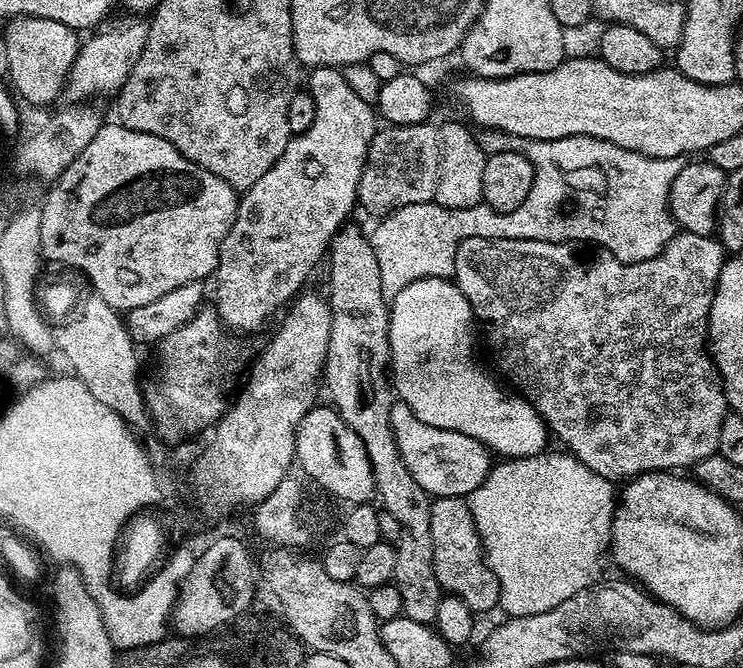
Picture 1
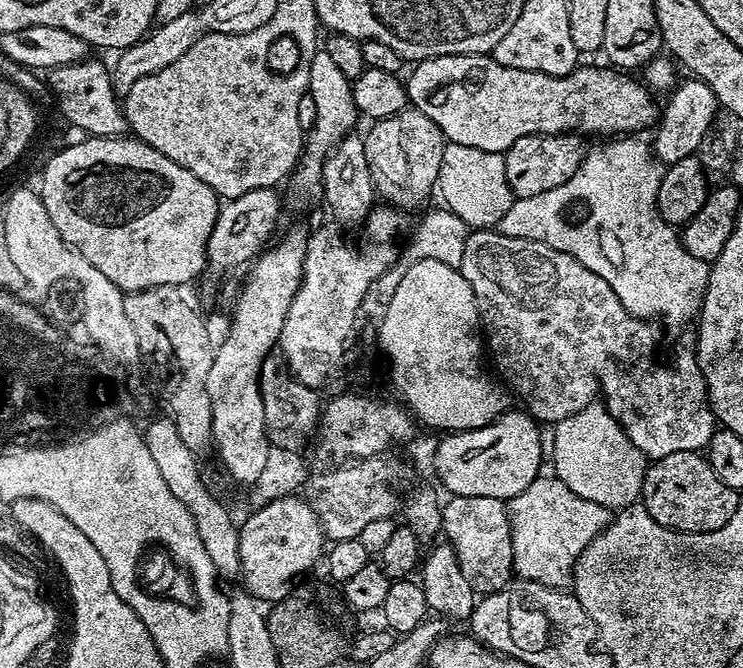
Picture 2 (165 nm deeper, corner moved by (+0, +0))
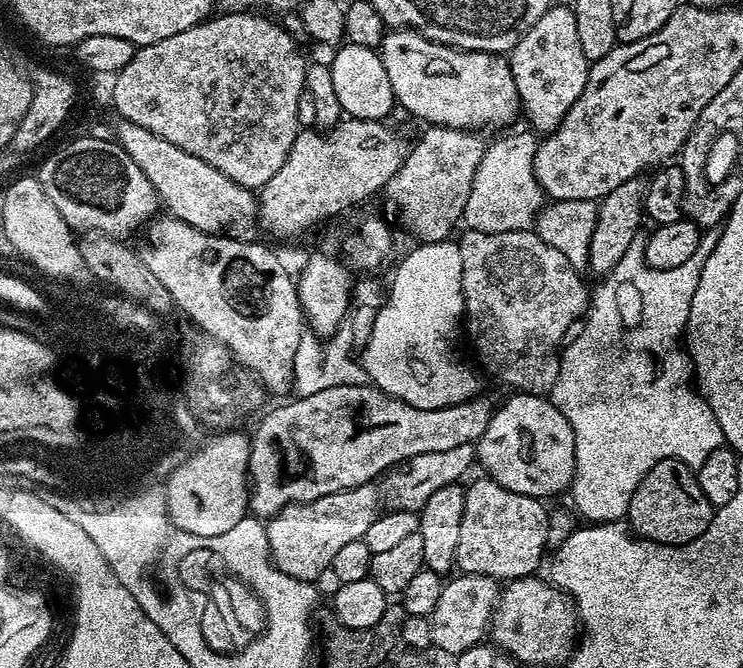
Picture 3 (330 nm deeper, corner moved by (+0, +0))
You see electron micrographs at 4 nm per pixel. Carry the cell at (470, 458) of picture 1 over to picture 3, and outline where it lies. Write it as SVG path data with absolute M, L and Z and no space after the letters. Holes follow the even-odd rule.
M517 391L504 405L493 411L486 430L475 441L476 459L479 467L485 468L487 475L494 482L506 486L506 490L514 490L514 494L526 494L537 498L556 496L572 483L572 475L576 468L574 454L574 430L570 430L570 422L552 405L551 399L536 396L532 392Z

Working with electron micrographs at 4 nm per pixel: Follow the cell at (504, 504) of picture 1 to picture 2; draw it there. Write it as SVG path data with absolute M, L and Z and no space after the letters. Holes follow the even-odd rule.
M541 474L536 477L522 494L518 494L508 504L508 514L512 518L512 570L521 580L542 582L546 586L557 590L563 589L564 584L573 579L576 570L576 560L594 542L594 538L608 523L610 523L610 509L596 502L586 501L574 494L569 486L552 474Z

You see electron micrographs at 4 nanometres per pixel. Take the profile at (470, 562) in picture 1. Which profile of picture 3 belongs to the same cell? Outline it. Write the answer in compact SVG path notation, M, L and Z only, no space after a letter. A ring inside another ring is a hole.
M483 478L470 483L464 490L464 513L462 514L462 530L458 534L458 550L456 551L456 568L464 574L489 576L497 582L517 580L520 576L531 576L537 571L540 559L544 556L544 548L548 543L549 509L544 509L539 499L526 494L514 494L514 490L506 490L491 478Z

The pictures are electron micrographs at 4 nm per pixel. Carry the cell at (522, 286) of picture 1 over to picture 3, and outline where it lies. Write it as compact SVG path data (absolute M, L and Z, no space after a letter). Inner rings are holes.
M464 230L459 236L466 328L468 324L468 336L485 370L509 384L512 390L532 392L536 396L551 393L560 369L558 349L573 331L572 323L589 311L590 288L588 292L583 278L568 261L569 253L547 244L535 230L504 233Z

